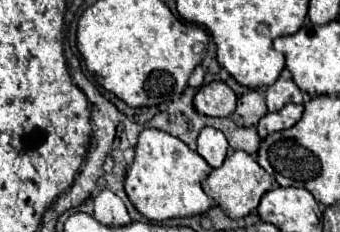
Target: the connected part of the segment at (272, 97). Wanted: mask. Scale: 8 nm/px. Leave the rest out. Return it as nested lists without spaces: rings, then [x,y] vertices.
[[[279,78],[273,86],[269,86],[265,90],[265,98],[267,98],[269,112],[281,110],[289,102],[301,104],[301,100],[303,100],[301,98],[301,90],[297,88],[297,84],[293,80],[285,80],[285,78]]]

